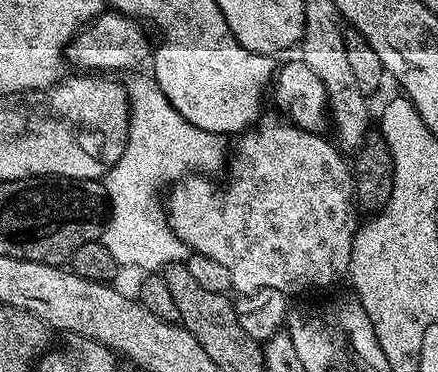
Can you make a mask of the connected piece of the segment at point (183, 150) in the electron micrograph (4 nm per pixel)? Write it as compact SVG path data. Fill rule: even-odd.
M135 74L134 80L131 83L125 84L126 96L130 99L130 124L128 125L128 141L126 142L126 148L124 153L120 157L120 161L116 161L116 165L112 165L112 169L104 176L104 186L106 188L106 198L110 200L110 213L104 224L104 230L100 236L100 241L108 249L108 253L112 253L112 257L123 268L126 267L139 267L142 273L154 273L164 267L169 267L171 263L175 261L185 260L188 254L188 248L185 243L182 243L175 237L173 231L170 230L170 224L164 214L163 204L160 202L160 195L158 199L158 190L161 189L162 183L165 185L173 184L175 181L191 174L191 173L214 173L218 166L225 164L228 159L228 151L222 148L224 143L223 136L213 135L208 133L204 129L196 129L196 125L192 125L188 121L184 121L184 117L180 117L180 113L176 113L176 109L172 109L172 105L168 101L168 97L164 97L164 93L158 88L157 83L149 74L138 75Z

